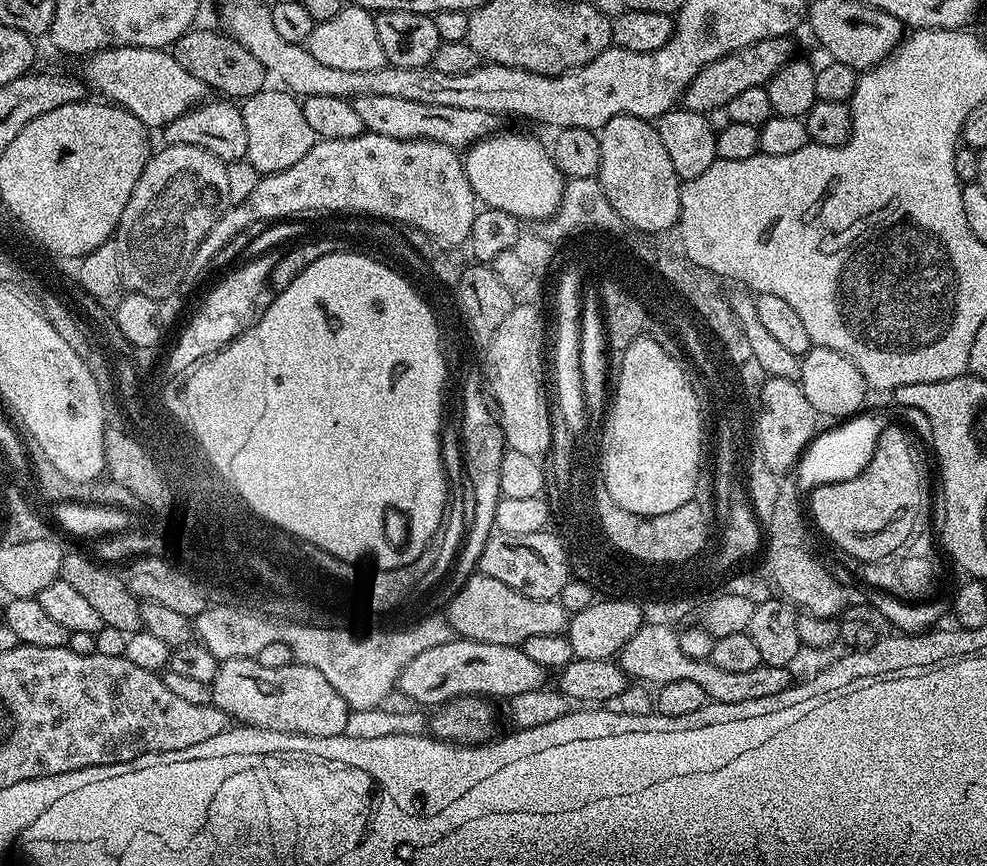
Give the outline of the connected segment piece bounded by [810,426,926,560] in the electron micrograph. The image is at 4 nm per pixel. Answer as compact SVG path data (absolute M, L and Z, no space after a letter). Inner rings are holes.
M886 426L878 438L877 448L864 472L848 481L834 481L818 486L810 493L812 516L820 532L841 548L844 556L859 560L878 560L894 555L896 544L908 536L916 508L926 496L924 480L912 453L912 444L900 428Z

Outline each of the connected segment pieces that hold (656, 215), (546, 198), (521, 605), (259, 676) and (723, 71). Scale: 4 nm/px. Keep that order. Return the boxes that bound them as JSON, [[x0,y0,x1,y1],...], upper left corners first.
[[598,116,680,233],[463,131,566,222],[446,574,570,646],[212,656,350,736],[682,36,793,114]]

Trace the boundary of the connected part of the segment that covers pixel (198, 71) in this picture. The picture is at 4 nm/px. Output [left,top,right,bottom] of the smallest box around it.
[174,27,269,98]

